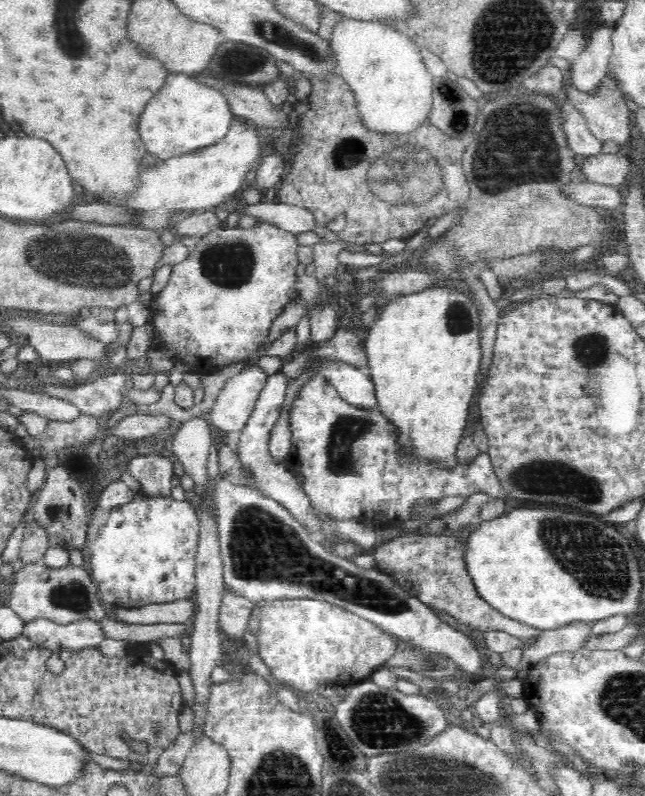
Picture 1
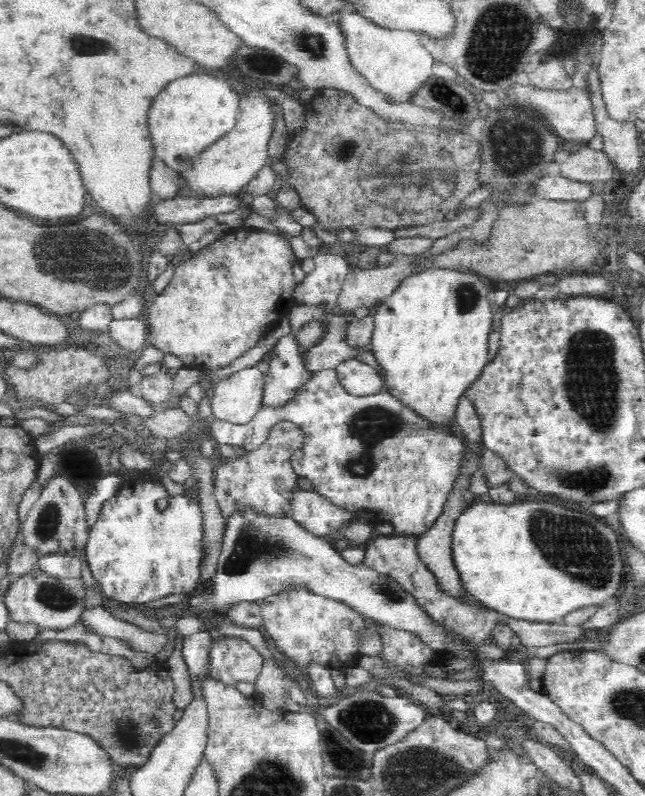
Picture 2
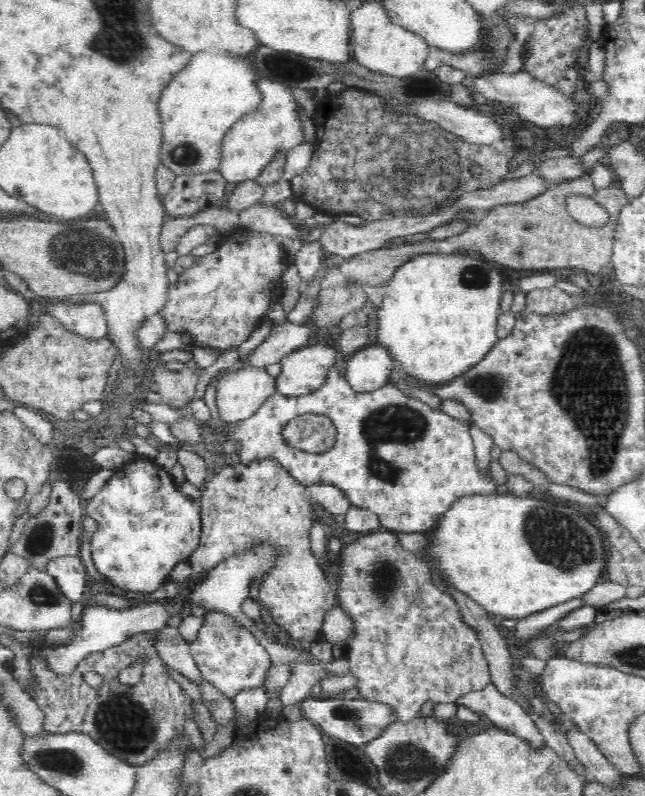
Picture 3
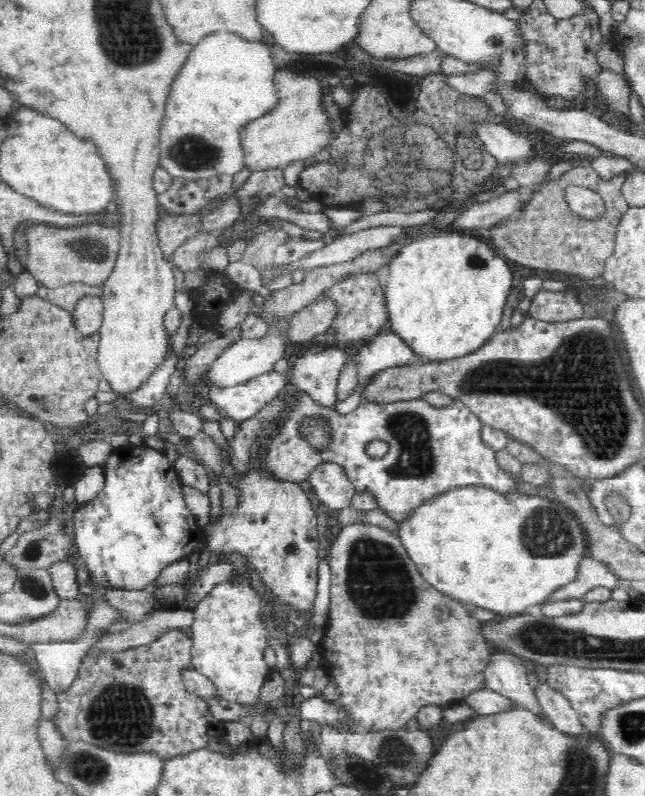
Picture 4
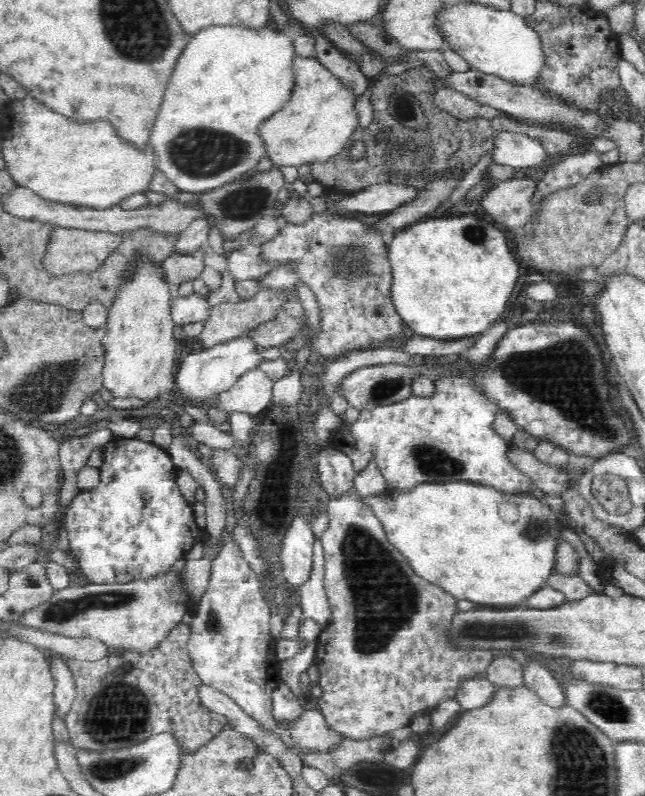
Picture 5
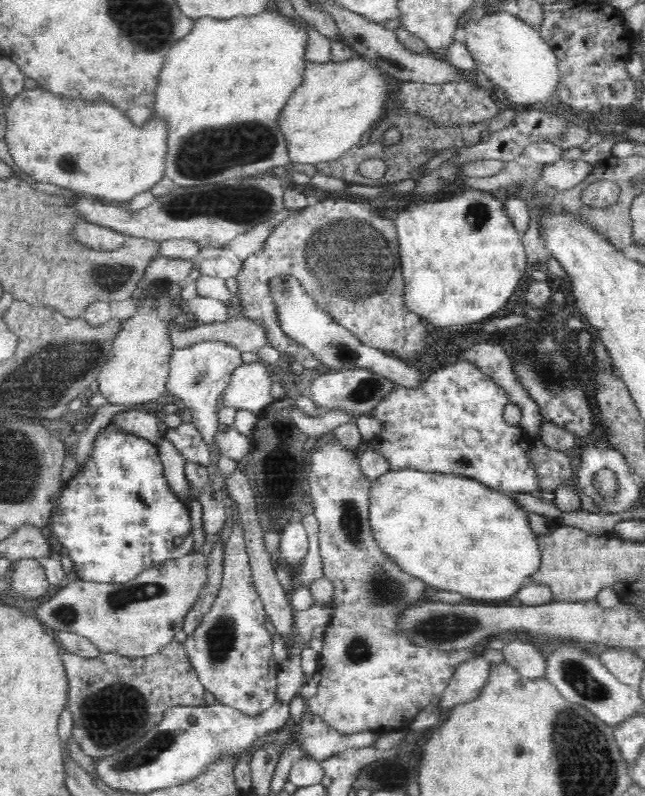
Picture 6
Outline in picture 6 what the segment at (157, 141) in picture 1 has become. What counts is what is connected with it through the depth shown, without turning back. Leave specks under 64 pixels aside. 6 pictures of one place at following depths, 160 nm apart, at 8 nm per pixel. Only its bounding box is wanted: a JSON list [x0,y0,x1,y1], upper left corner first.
[152,10,306,187]

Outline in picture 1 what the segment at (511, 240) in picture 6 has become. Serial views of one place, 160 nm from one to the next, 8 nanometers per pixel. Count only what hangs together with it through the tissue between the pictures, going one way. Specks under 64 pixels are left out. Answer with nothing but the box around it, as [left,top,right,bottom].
[364,287,480,471]

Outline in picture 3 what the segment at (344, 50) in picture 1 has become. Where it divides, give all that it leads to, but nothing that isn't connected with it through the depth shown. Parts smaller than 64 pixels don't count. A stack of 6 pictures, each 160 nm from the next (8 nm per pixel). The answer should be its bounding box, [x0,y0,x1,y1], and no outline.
[350,1,429,79]

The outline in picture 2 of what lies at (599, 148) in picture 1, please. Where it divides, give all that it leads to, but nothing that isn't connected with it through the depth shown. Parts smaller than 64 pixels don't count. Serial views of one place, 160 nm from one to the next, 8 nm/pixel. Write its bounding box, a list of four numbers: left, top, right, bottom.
[507,81,596,147]

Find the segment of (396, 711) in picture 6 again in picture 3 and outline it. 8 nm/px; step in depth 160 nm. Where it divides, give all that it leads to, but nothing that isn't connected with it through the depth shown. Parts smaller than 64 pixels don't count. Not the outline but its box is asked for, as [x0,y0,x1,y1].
[338,531,491,721]

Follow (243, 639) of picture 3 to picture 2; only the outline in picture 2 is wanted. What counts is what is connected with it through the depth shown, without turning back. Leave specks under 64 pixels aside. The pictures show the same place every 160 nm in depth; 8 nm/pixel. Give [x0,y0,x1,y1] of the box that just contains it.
[211,639,262,684]

